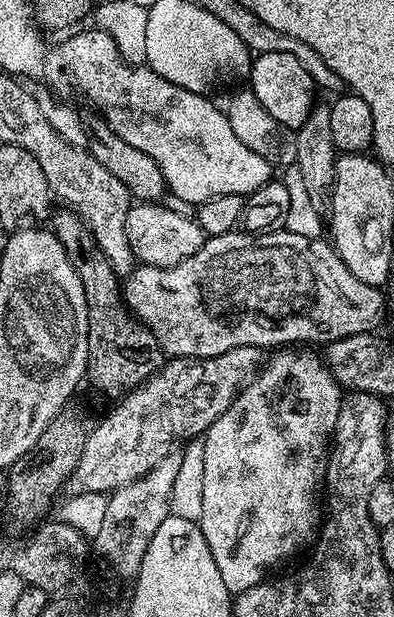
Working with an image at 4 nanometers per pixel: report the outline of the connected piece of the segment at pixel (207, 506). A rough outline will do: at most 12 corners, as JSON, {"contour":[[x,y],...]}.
{"contour":[[282,348],[204,435],[234,596],[320,530],[344,391]]}

